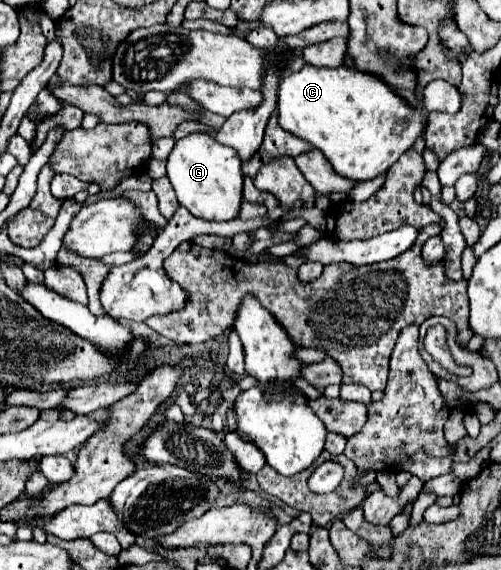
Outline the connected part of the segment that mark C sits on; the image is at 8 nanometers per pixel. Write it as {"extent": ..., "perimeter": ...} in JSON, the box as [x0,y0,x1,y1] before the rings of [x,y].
{"extent":[277,64,427,182],"perimeter":[[[307,64],[293,76],[285,76],[279,84],[277,108],[283,130],[321,150],[337,174],[355,182],[385,174],[401,154],[413,148],[427,124],[425,108],[413,108],[379,76],[349,66],[317,68]]]}

